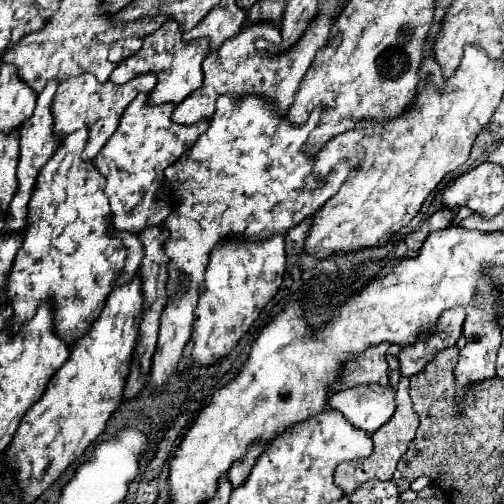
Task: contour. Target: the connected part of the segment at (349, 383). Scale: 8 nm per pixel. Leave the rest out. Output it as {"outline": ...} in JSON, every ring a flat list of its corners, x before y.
{"outline":[[378,344,374,348,366,348,362,356,354,356,346,368,342,368,342,376,338,378,338,384,330,388,330,394,354,388,354,386,366,386,372,382,388,384,388,364,386,364,386,350,390,344]]}

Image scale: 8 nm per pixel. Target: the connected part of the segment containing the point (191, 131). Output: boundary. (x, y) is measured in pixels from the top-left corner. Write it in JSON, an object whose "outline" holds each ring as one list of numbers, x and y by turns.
{"outline":[[138,94,136,100,124,110,120,126,104,144,104,148,94,158,94,166,106,178,106,196,110,198,110,212,114,212,114,228,140,234,150,226,160,226,172,212,170,198,164,196,156,200,158,188,164,178,164,168,174,164,208,128,208,120,196,122,192,126,180,126,172,122,174,104,148,106,146,94]]}

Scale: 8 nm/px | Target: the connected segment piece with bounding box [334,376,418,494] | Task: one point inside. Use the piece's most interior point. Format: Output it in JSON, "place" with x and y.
{"place":[391,441]}

